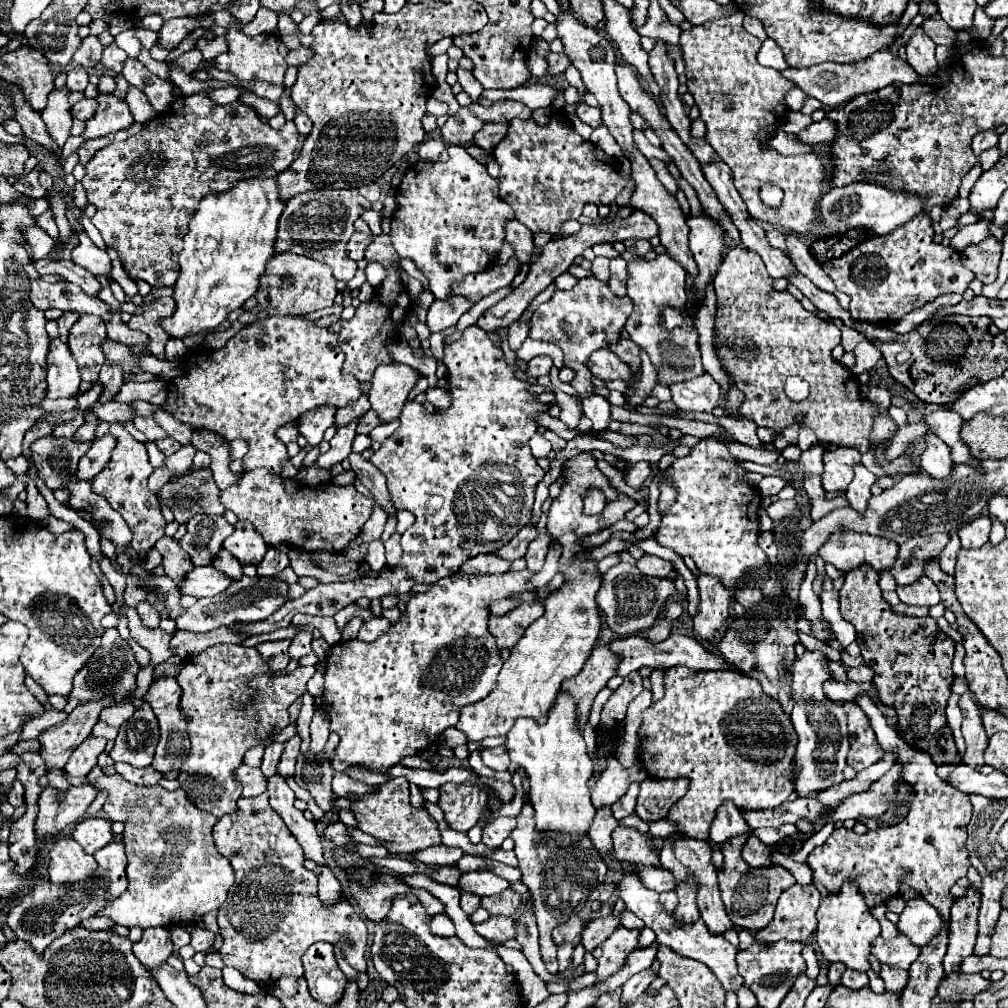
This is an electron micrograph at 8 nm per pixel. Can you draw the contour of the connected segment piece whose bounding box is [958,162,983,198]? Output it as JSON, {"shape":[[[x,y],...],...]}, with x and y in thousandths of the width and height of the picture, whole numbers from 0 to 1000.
{"shape":[[[971,161],[967,163],[965,167],[955,176],[953,184],[951,186],[951,195],[960,196],[963,188],[965,187],[967,181],[973,175],[975,169]]]}

